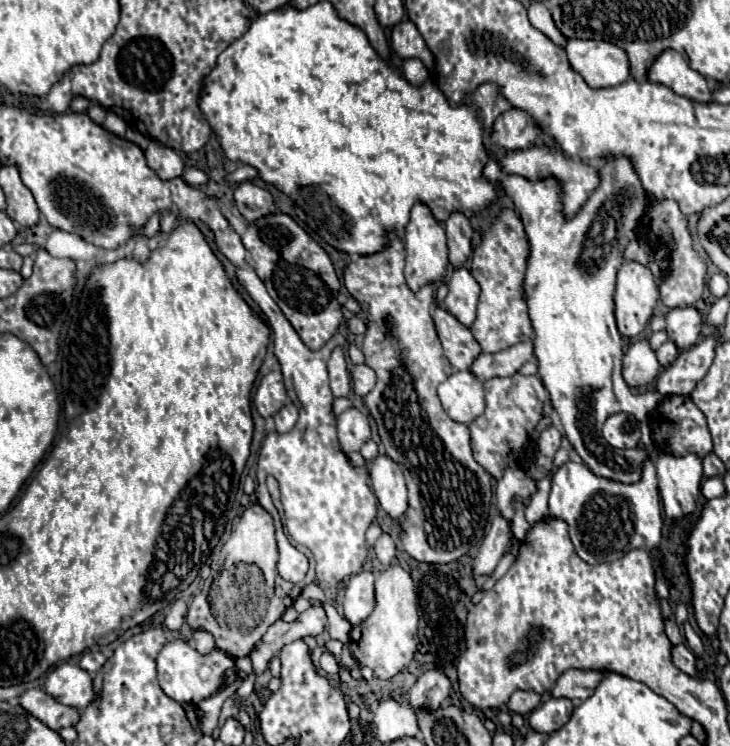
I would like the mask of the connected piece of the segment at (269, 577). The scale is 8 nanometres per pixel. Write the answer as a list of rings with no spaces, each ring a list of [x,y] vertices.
[[[259,504],[249,506],[239,518],[231,540],[231,556],[235,556],[235,562],[247,562],[258,566],[263,572],[266,584],[274,587],[279,576],[275,526],[271,514]]]

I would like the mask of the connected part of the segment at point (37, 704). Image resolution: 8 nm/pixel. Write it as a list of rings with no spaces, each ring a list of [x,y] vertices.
[[[41,688],[25,690],[17,700],[29,714],[39,718],[45,726],[49,726],[53,730],[59,730],[59,728],[65,728],[65,726],[73,726],[79,720],[79,710],[55,702]]]

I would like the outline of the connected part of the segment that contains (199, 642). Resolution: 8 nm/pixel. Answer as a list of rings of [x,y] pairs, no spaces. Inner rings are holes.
[[[199,630],[199,632],[193,634],[193,644],[195,644],[195,650],[201,652],[201,654],[209,654],[215,648],[213,636],[209,632],[203,632],[203,630]]]

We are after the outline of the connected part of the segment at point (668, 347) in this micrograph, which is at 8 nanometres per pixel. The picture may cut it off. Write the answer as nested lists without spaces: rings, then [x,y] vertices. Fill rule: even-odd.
[[[665,342],[657,352],[657,360],[659,360],[659,364],[663,366],[663,368],[667,368],[675,358],[677,358],[677,354],[679,354],[679,350],[677,350],[677,346],[673,344],[673,342]]]

